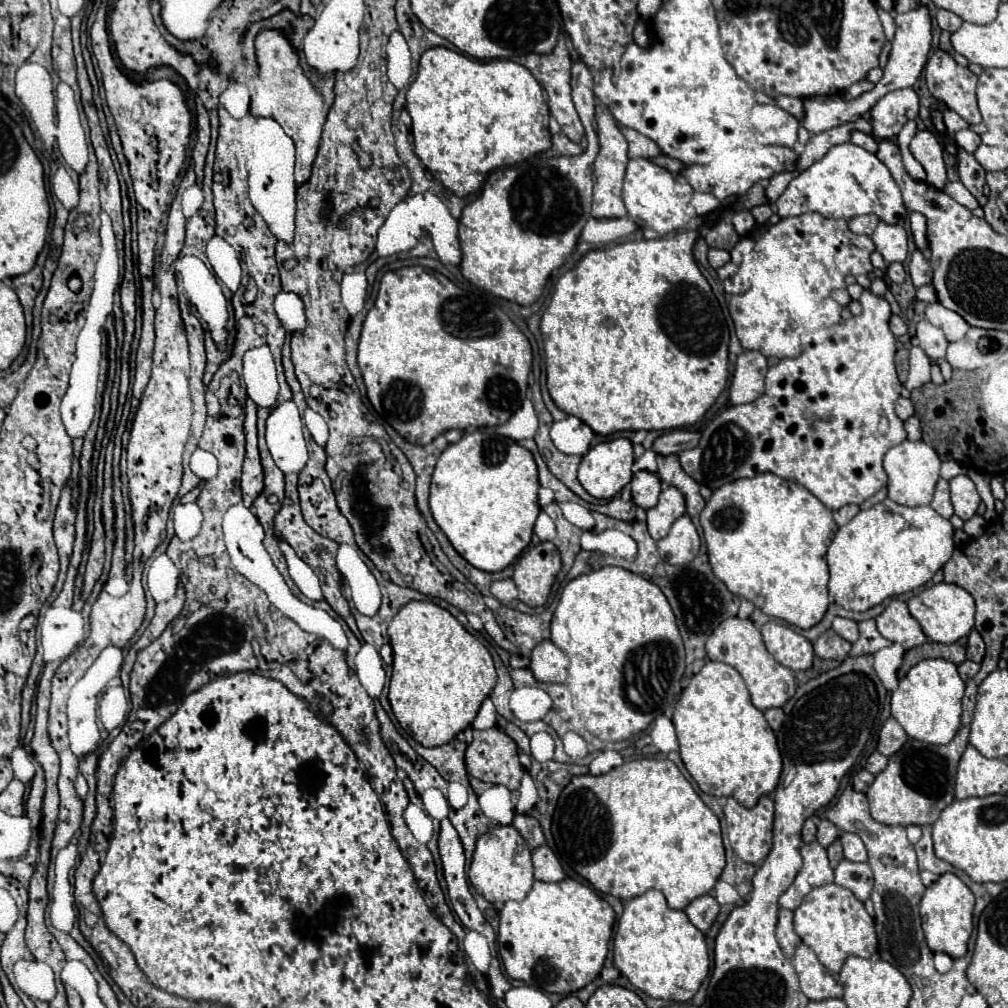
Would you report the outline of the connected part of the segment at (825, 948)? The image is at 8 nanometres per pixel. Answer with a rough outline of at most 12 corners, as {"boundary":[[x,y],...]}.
{"boundary":[[816,887],[794,929],[830,973],[878,951],[874,919],[850,889]]}

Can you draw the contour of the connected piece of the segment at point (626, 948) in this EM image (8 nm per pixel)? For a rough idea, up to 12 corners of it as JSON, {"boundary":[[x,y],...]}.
{"boundary":[[656,889],[624,905],[614,965],[636,989],[690,1001],[705,934]]}

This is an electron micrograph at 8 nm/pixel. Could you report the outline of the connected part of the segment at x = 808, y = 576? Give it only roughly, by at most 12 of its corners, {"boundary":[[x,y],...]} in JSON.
{"boundary":[[774,473],[700,513],[730,593],[800,629],[830,605],[838,525]]}

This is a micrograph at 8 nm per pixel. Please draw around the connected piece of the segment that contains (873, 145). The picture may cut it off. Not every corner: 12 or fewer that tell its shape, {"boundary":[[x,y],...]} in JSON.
{"boundary":[[860,131],[852,133],[854,145],[864,147],[870,153],[878,151],[878,143]]}

